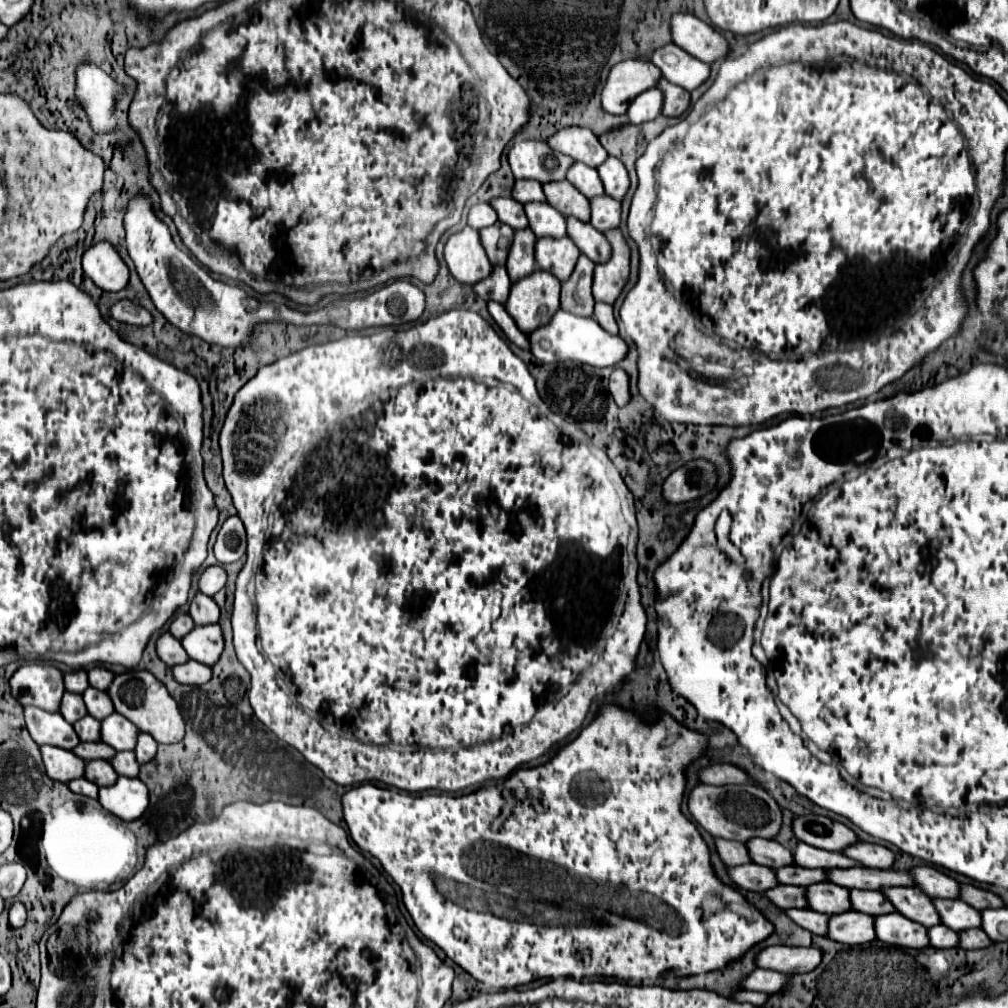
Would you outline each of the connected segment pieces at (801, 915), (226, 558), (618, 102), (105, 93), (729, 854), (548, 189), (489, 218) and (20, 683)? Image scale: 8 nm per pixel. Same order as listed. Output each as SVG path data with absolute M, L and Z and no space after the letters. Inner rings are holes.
M789 909L787 915L801 925L803 929L811 931L813 935L827 935L827 925L829 925L829 915L825 913L817 913L813 909Z
M237 515L229 517L217 535L215 557L221 563L233 563L245 555L245 547L247 547L247 537L241 519Z
M629 59L617 63L609 73L601 95L603 109L611 115L625 115L629 101L633 101L643 91L657 87L657 79L661 79L661 71L659 67L653 67L651 61Z
M81 63L77 67L77 99L85 107L89 123L95 131L107 133L115 127L115 97L123 91L107 73L93 63Z
M715 839L715 845L717 845L717 853L725 861L725 865L737 867L737 865L751 863L751 857L749 857L749 851L747 851L745 843L727 841L727 839Z
M557 181L543 185L547 203L555 207L563 217L577 217L583 223L589 223L589 199L581 195L569 181Z
M477 203L471 207L469 211L469 227L473 229L481 229L481 227L489 227L497 221L497 213L493 211L493 207L489 203Z
M27 663L9 679L11 695L23 705L41 707L43 711L59 711L65 693L63 673L53 665Z

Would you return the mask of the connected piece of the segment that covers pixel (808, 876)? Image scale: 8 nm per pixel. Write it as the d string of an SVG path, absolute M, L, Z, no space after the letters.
M797 865L775 869L775 875L777 875L779 883L801 885L801 887L809 887L813 883L825 883L827 881L825 869L807 869L807 867L797 867Z

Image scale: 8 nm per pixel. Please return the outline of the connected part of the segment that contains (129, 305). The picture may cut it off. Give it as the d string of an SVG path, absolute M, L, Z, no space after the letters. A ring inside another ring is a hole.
M123 299L111 307L111 317L115 317L121 323L129 323L135 327L147 327L153 323L153 315L141 307L139 303L133 303L129 299Z

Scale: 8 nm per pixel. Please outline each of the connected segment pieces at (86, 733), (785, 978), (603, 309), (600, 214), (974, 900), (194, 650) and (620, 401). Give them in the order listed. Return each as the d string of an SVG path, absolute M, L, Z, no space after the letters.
M91 715L79 719L73 727L81 741L101 741L101 723Z
M755 969L745 981L743 987L749 991L763 991L763 993L773 993L773 991L781 991L789 985L789 975L787 973L779 973L779 971L771 971L771 969Z
M595 303L595 315L593 317L605 331L609 331L611 335L617 335L617 321L613 317L613 307L611 305Z
M609 195L591 199L591 225L597 231L617 229L621 223L621 203L611 199Z
M963 885L961 887L961 899L965 903L969 903L971 907L979 909L979 911L1005 907L1005 903L1003 903L1003 899L999 895L995 895L993 891L987 891L987 889L979 889L975 885Z
M197 625L189 635L181 639L181 645L193 661L213 667L213 663L217 663L221 657L225 641L219 625Z
M615 367L613 373L611 373L611 379L609 379L609 391L615 399L615 403L619 407L627 405L631 401L631 393L629 393L629 375L621 369L621 367Z

